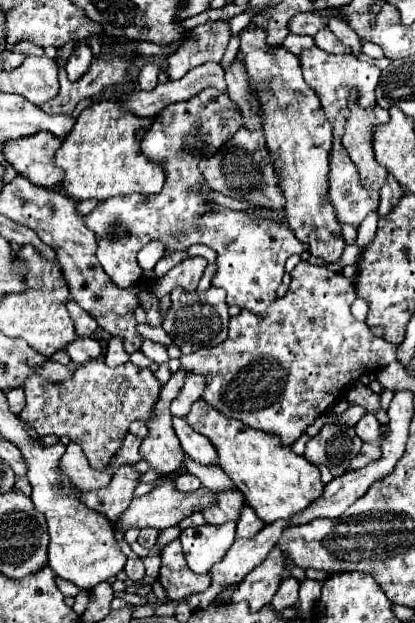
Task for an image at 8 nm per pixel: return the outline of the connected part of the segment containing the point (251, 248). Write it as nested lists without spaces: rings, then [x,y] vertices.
[[[202,89],[202,93],[190,97],[188,101],[174,103],[164,107],[158,115],[152,127],[146,131],[142,139],[142,153],[148,159],[158,159],[166,171],[166,183],[164,189],[158,195],[126,195],[126,197],[112,197],[106,199],[102,205],[98,205],[92,213],[84,215],[86,227],[90,227],[98,237],[98,249],[96,257],[106,271],[106,275],[118,285],[120,289],[134,287],[142,277],[142,267],[138,265],[138,251],[150,243],[150,241],[162,241],[166,245],[166,253],[174,251],[186,251],[194,243],[204,243],[210,249],[216,251],[216,273],[212,277],[212,287],[222,287],[226,291],[228,307],[236,305],[240,309],[248,309],[256,315],[264,315],[264,311],[270,307],[270,303],[276,299],[276,289],[282,283],[284,277],[284,263],[294,253],[304,253],[306,243],[298,241],[288,225],[282,225],[282,221],[258,217],[248,211],[232,211],[220,203],[206,201],[202,195],[202,183],[204,175],[198,169],[198,163],[202,157],[216,153],[222,145],[226,145],[232,135],[244,127],[244,117],[238,105],[228,97],[228,91],[222,93],[218,89]]]

